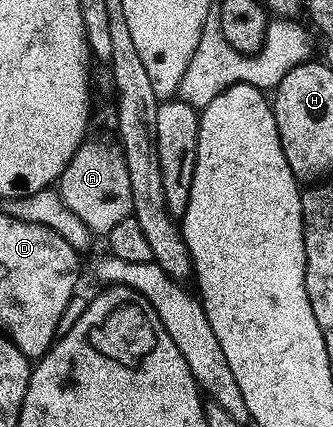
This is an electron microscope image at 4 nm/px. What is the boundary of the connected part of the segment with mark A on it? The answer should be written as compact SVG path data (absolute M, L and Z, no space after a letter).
M90 143L80 145L79 150L75 152L74 157L71 158L67 168L63 170L63 174L58 179L57 194L67 205L69 211L81 223L87 225L95 235L99 233L107 235L111 228L128 220L133 213L133 191L129 187L129 171L122 152L118 148L106 149L103 145L90 145Z

